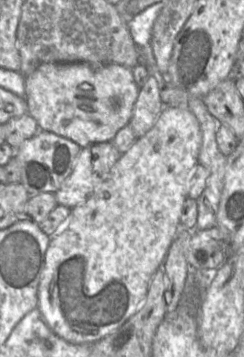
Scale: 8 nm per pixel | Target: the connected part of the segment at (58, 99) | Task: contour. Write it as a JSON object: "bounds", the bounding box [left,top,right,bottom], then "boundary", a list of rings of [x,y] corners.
{"bounds":[25,62,140,148],"boundary":[[[85,62],[44,63],[38,66],[25,78],[25,100],[28,106],[28,114],[30,114],[36,120],[39,129],[53,132],[59,136],[68,138],[77,143],[81,148],[85,148],[96,143],[112,141],[117,132],[129,124],[139,91],[140,87],[138,87],[135,82],[132,69],[114,63],[104,65],[92,65]]]}

